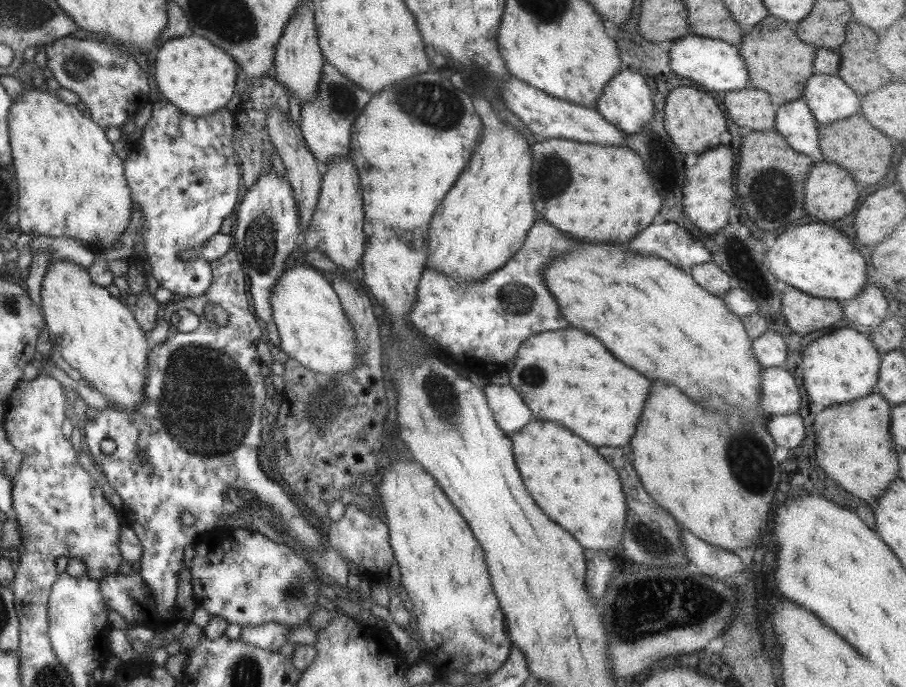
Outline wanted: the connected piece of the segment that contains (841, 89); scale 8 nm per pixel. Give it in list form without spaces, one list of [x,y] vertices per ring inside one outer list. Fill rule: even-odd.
[[[813,75],[805,82],[803,100],[815,116],[817,124],[831,124],[857,112],[859,98],[847,88],[839,76]]]

